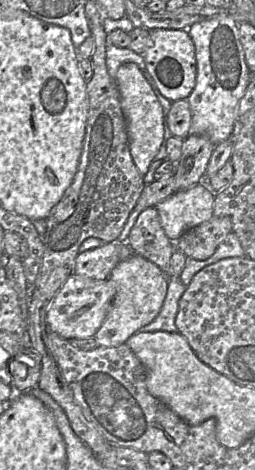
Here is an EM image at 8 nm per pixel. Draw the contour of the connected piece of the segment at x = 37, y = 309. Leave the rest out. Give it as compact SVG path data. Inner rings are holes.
M89 20L89 27L94 39L91 56L93 75L87 81L89 108L82 153L72 183L45 218L46 232L40 236L44 252L30 300L27 333L31 349L38 353L41 360L41 376L37 387L61 406L73 431L96 454L110 450L111 443L87 420L73 391L63 378L48 339L46 315L56 293L74 271L82 242L89 237L101 239L104 243L117 241L137 204L145 182L130 153L126 120L117 85L106 68L107 33L101 22Z

